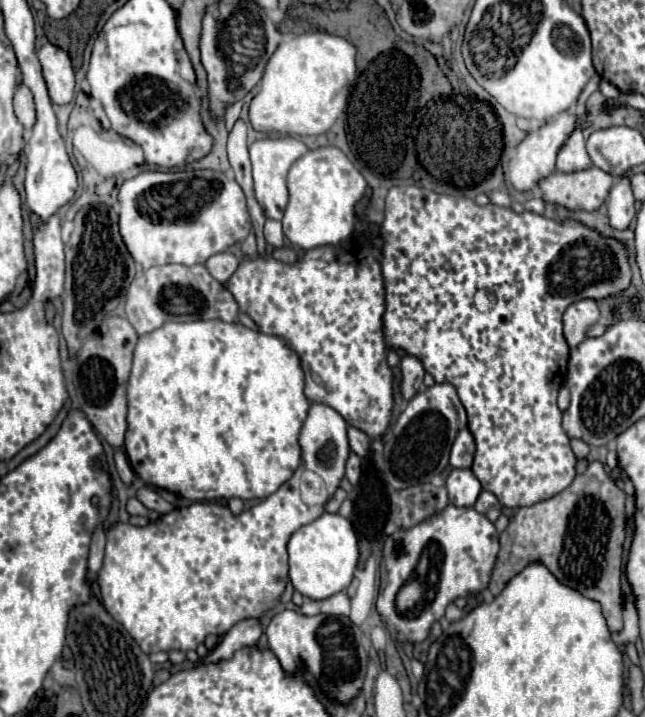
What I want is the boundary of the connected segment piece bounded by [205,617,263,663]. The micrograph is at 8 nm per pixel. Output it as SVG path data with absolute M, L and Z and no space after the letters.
M255 617L243 619L237 625L233 625L227 635L219 641L219 645L215 649L211 649L205 657L207 663L211 661L221 661L221 659L229 659L239 647L251 647L259 641L263 629L261 629L261 621Z

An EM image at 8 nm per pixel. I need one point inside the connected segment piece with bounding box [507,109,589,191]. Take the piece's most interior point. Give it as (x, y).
(534, 159)

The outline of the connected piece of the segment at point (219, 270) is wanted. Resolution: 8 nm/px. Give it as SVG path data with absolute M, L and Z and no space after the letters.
M217 253L217 255L213 255L213 257L205 263L205 267L209 269L209 273L211 273L217 281L227 283L229 277L237 271L239 259L237 259L233 253Z

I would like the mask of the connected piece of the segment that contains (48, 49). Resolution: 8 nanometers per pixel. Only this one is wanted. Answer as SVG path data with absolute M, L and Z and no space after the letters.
M45 43L37 51L37 55L43 67L43 77L51 101L55 105L67 105L73 99L73 91L75 91L75 73L69 55L51 43Z

